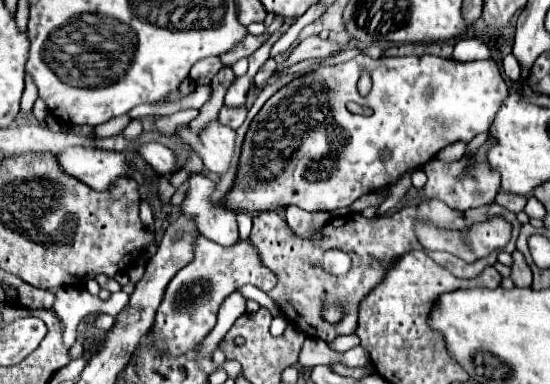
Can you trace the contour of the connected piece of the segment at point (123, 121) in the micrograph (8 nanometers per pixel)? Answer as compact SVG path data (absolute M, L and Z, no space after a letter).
M121 115L121 117L117 117L117 119L111 119L111 121L107 121L107 123L101 123L101 125L93 127L93 135L95 135L97 139L115 137L115 135L123 133L123 129L129 125L129 121L131 121L129 115Z

